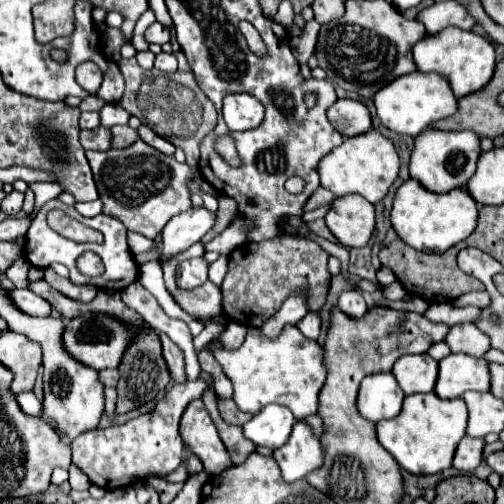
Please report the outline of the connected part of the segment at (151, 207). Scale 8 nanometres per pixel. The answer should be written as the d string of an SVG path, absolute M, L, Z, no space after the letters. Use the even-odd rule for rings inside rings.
M141 139L125 149L109 149L105 153L87 151L87 159L93 169L99 197L105 205L103 213L119 219L129 231L155 239L171 217L193 207L189 181L201 175L199 169L177 163L173 155L163 155Z

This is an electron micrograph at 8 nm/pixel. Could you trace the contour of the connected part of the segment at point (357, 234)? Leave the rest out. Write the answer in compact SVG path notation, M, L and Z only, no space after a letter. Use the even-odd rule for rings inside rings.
M345 195L333 203L325 221L341 245L365 247L375 229L375 207L361 195Z

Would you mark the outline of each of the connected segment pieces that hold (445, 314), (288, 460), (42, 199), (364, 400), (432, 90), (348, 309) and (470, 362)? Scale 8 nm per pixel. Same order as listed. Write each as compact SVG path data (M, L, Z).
M437 303L425 311L425 317L429 321L443 321L447 325L465 323L465 321L475 323L481 317L481 311L477 307L463 307L461 309L461 307L455 307L453 303Z
M297 421L289 441L281 449L275 449L273 457L281 467L283 479L291 483L323 465L325 447L305 421Z
M39 183L39 185L31 185L31 189L35 191L35 211L33 213L37 213L39 207L43 207L49 199L55 199L59 193L65 191L57 183Z
M375 373L361 381L357 409L369 421L393 419L401 413L403 389L395 381L393 373Z
M415 71L405 77L397 77L393 85L387 85L385 89L381 89L381 93L375 95L375 107L385 127L403 135L417 137L431 123L451 117L457 111L457 97L453 95L449 81L439 73Z
M353 289L341 293L341 297L339 297L339 309L347 317L357 317L357 319L361 319L367 313L367 305L365 305L363 297L357 291L353 291Z
M451 353L439 363L435 391L443 399L461 397L465 391L489 391L489 363L465 353Z

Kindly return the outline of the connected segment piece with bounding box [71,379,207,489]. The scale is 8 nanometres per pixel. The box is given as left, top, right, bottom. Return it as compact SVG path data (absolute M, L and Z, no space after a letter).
M185 381L181 385L173 385L167 391L155 411L139 415L123 425L111 425L107 429L91 429L81 433L73 443L73 463L89 477L93 485L103 489L115 489L127 485L135 479L145 479L151 475L167 475L175 471L183 461L183 439L179 435L179 419L185 407L203 395L207 383Z

